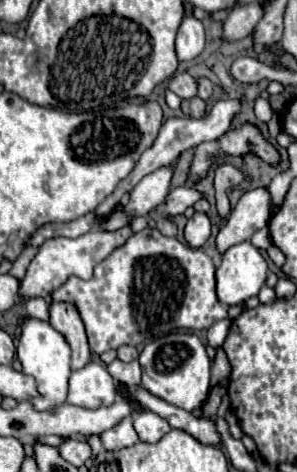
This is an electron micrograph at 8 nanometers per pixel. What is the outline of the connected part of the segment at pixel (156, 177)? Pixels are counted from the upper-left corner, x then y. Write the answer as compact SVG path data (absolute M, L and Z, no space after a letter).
M161 166L155 172L151 172L149 176L143 176L141 182L133 188L131 200L125 206L125 210L115 212L101 228L105 228L105 230L117 230L117 228L125 226L125 224L129 224L135 216L149 214L167 196L167 192L171 188L173 172L175 172L173 166Z

